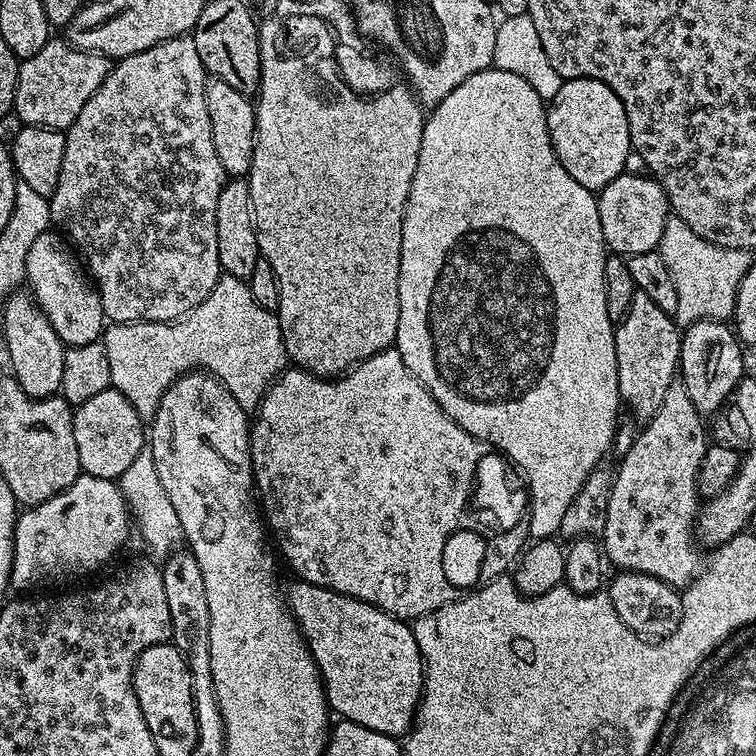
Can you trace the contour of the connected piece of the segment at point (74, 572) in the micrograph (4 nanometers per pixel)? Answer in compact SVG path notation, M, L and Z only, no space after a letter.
M82 474L54 498L25 507L16 518L11 583L32 588L47 580L88 576L108 564L128 540L130 509L117 481Z

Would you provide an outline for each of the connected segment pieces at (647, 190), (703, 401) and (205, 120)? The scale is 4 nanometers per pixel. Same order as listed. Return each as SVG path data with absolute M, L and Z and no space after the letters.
M631 174L619 176L598 193L596 202L598 218L602 238L609 253L627 258L643 252L655 252L659 247L664 233L664 223L670 215L668 195L655 178L644 176Z
M699 320L687 325L680 337L679 379L690 394L697 412L719 413L728 403L728 396L745 379L742 345L733 329L727 323L718 320Z
M191 35L175 36L172 40L162 42L158 46L154 46L150 50L142 50L133 56L123 57L119 61L120 64L111 69L107 78L102 82L102 86L98 86L98 90L90 98L90 102L86 102L82 106L82 110L78 114L78 118L66 129L64 141L66 142L66 150L62 158L62 170L58 174L58 186L52 191L50 197L51 203L51 223L70 241L71 247L78 253L79 259L86 265L86 271L94 281L96 289L100 292L102 298L102 310L105 317L114 324L166 324L174 320L181 319L193 312L204 299L214 290L214 286L220 281L222 269L220 266L220 259L218 258L218 194L222 194L222 186L226 179L226 173L222 162L218 162L218 153L214 151L214 138L210 134L210 110L206 106L206 90L204 89L204 82L206 73L204 70L204 63L202 58L198 58L198 50L194 46Z

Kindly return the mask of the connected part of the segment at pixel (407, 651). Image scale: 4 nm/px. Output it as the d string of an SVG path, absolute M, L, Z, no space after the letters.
M297 579L295 583L289 592L287 589L286 607L300 625L300 633L308 641L308 649L324 682L324 695L328 697L329 709L335 715L337 712L337 717L375 732L393 738L403 737L415 721L416 709L420 707L420 694L424 690L424 659L420 657L418 642L411 627L389 612L375 608L373 604L332 588L308 584L302 579Z

